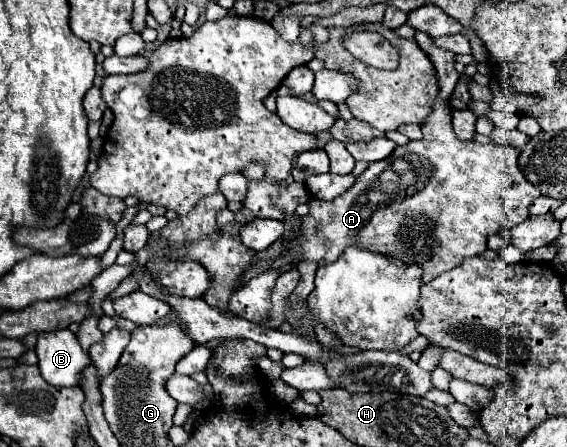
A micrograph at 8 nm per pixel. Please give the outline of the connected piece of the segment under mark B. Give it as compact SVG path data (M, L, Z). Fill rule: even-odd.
M70 330L38 334L34 350L38 354L42 378L52 386L80 386L84 370L92 366L90 356L82 350L76 334L72 334Z

